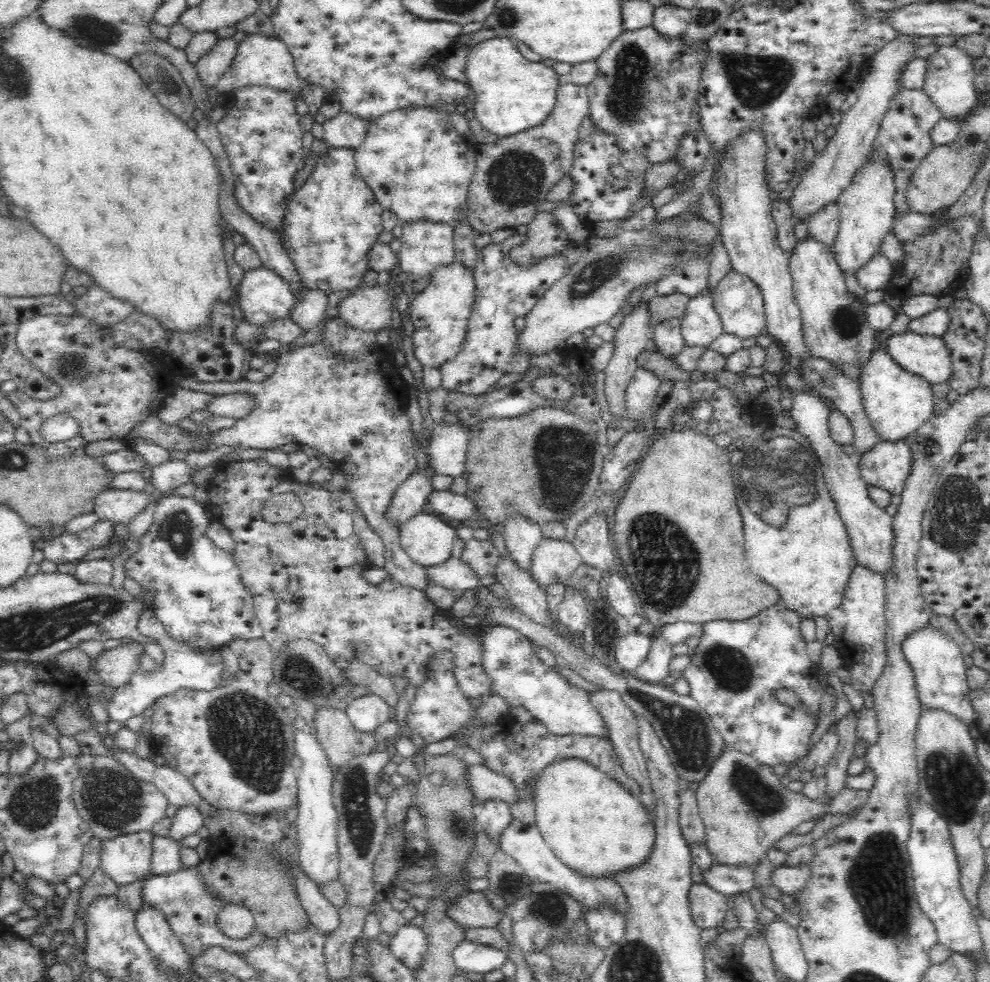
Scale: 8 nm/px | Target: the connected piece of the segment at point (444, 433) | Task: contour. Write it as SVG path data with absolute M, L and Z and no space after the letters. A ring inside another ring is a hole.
M445 422L434 424L431 439L425 444L425 451L436 473L452 478L461 476L465 467L468 437L466 425L447 425Z

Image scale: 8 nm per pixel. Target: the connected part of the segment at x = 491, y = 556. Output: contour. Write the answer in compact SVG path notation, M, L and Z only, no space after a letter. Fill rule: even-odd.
M472 538L464 542L461 560L474 571L478 578L494 576L500 562L500 555L495 545L487 540Z

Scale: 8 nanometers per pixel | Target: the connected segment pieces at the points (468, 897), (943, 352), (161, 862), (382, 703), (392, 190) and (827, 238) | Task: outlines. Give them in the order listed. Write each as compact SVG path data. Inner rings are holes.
M485 891L468 892L458 896L456 902L450 904L448 913L456 923L467 927L494 927L502 914L490 905Z
M905 331L892 334L885 343L891 357L910 374L933 384L947 382L951 373L950 351L942 337Z
M151 832L151 865L150 872L158 873L174 872L181 864L179 857L180 845L168 835L160 835Z
M369 693L348 704L347 716L358 732L372 734L380 724L390 719L389 704L379 695Z
M428 108L391 110L369 121L364 141L355 149L355 165L368 183L383 211L393 212L400 223L427 219L428 222L458 226L468 218L468 188L476 170L477 144L465 140L454 127L446 111Z
M837 201L824 205L822 209L815 210L815 213L808 218L808 234L813 240L825 244L829 250L834 249L834 240L839 229L839 210Z

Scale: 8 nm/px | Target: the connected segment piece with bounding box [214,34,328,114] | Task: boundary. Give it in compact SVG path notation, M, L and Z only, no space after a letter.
M258 34L246 35L244 40L240 40L231 68L222 74L220 81L214 88L220 93L227 93L237 88L252 86L300 92L304 102L309 106L309 112L312 114L316 113L318 108L328 100L327 94L321 86L312 85L312 83L302 81L298 77L293 56L288 51L286 44L278 37L266 37Z

